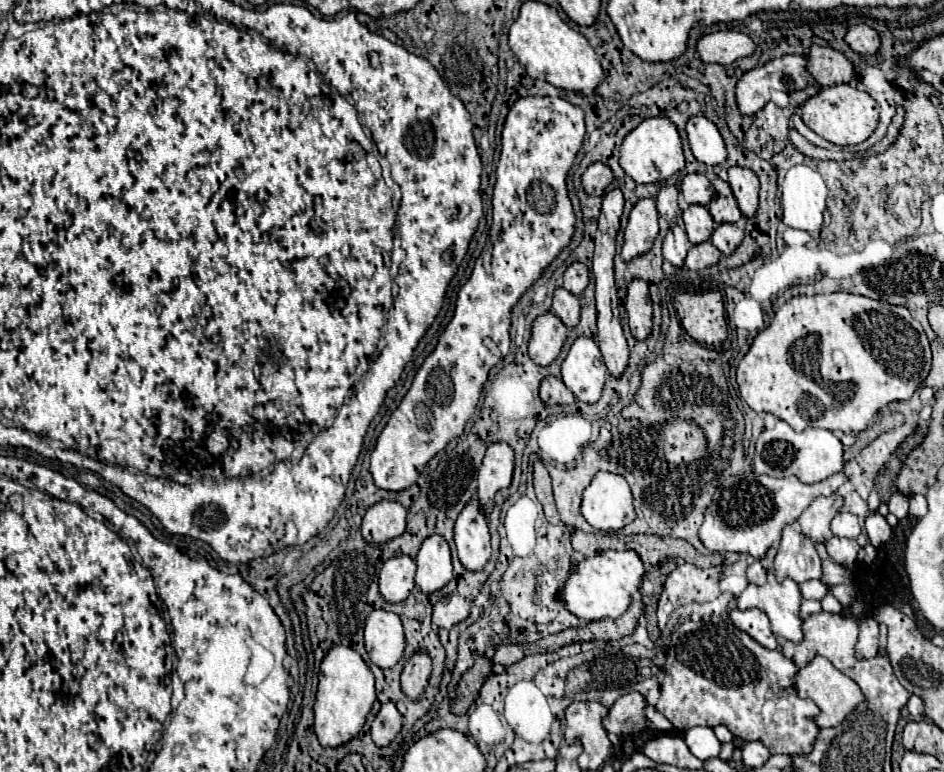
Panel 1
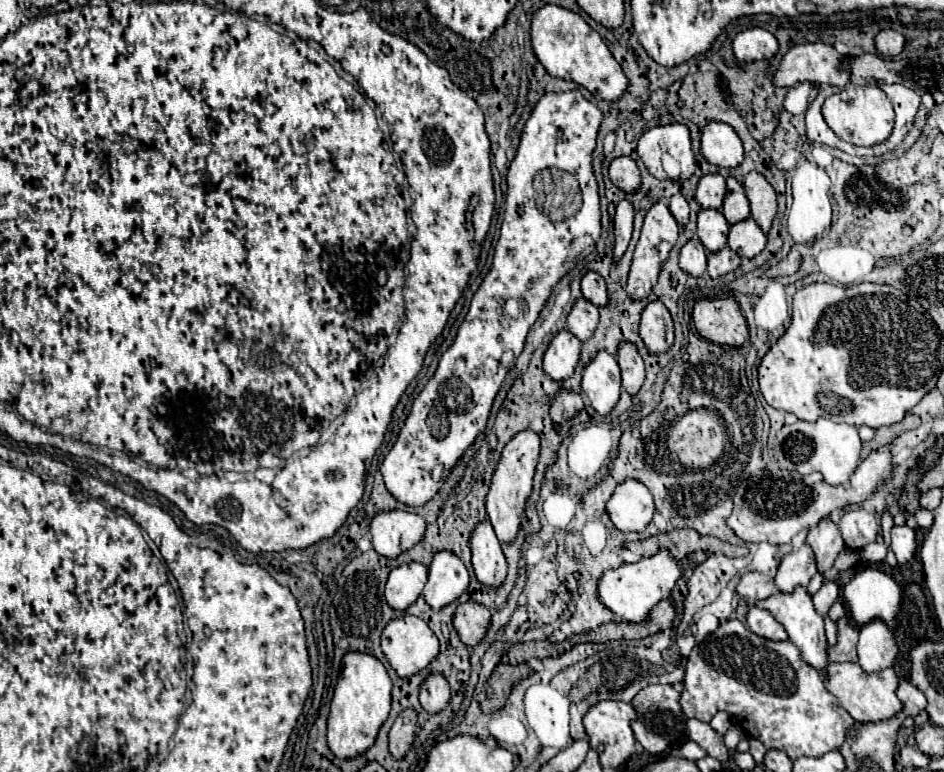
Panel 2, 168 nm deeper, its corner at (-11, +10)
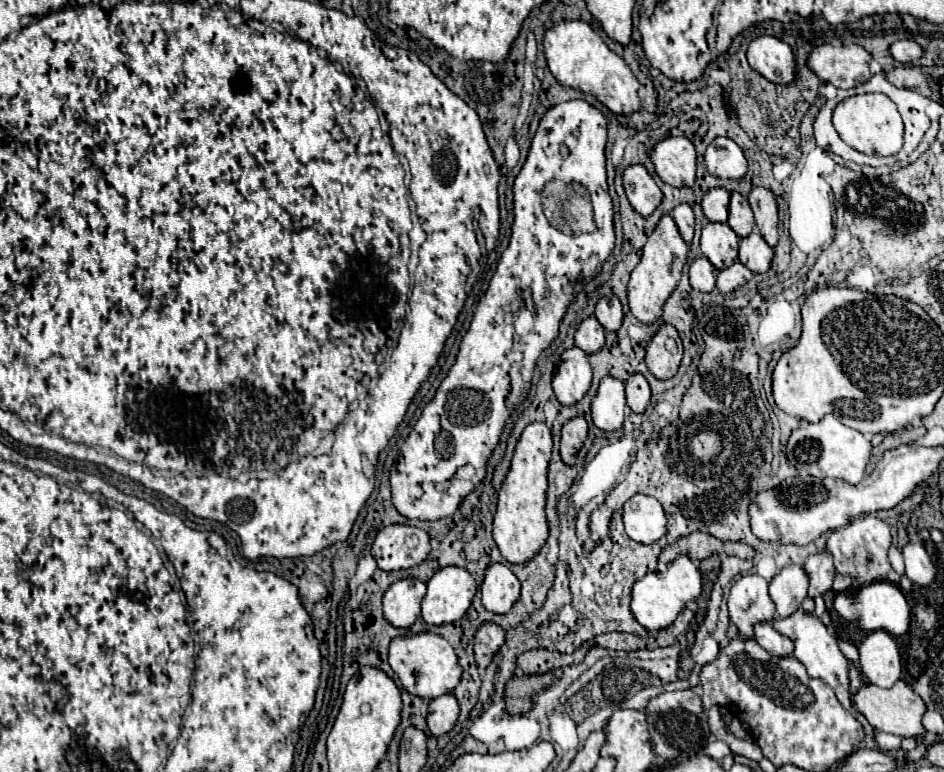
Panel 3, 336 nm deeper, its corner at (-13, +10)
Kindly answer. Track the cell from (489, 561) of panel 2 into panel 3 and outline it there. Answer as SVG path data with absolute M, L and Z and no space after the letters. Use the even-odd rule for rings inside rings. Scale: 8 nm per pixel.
M489 562L483 584L481 602L487 610L505 614L511 610L513 602L519 598L519 580L503 562Z

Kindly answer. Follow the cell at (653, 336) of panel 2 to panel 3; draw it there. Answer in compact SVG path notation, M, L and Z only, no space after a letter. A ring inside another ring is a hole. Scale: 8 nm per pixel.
M661 322L659 330L651 336L647 344L645 362L653 376L657 378L673 378L683 358L683 344L675 330L675 326Z

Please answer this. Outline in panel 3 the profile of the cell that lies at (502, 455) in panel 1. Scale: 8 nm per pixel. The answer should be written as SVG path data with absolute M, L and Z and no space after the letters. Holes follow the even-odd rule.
M543 422L529 424L511 458L511 468L501 484L497 512L493 516L493 540L507 562L523 564L535 556L535 552L545 544L549 526L545 518L545 498L547 498L547 466L551 458L553 438L551 430Z

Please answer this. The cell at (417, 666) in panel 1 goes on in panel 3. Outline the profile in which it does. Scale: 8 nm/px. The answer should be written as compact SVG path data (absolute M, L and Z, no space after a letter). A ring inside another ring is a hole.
M443 694L439 698L429 700L429 714L427 714L427 726L433 736L441 736L449 732L459 716L459 704L453 694Z

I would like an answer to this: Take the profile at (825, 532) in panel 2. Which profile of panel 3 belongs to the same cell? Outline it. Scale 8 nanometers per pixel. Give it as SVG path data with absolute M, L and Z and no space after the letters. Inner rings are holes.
M821 550L807 558L805 570L809 574L809 594L815 598L817 594L825 594L835 578L835 566L831 562L831 554Z

